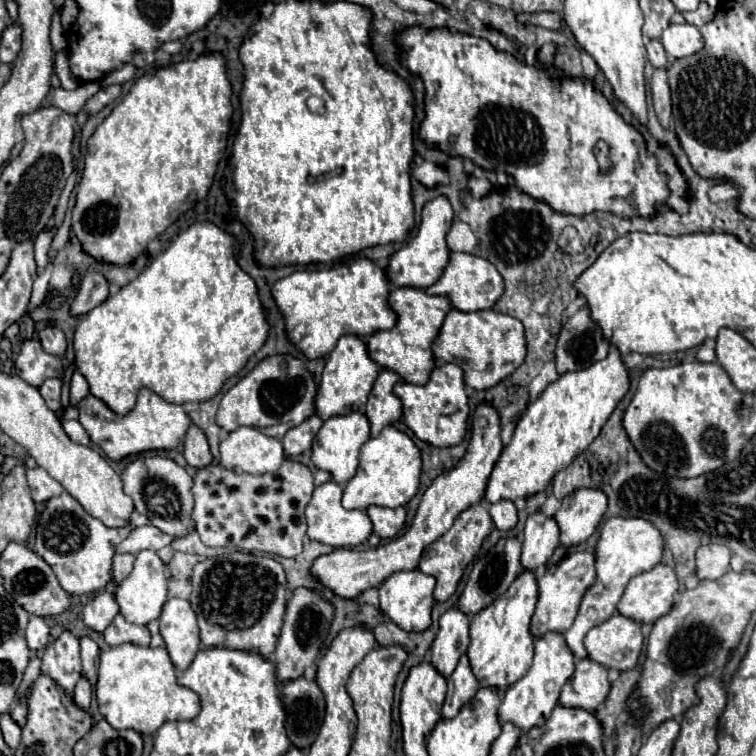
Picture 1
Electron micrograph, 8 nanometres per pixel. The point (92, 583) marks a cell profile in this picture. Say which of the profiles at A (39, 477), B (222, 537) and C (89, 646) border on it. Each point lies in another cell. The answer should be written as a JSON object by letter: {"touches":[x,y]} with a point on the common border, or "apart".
{"A":{"touches":[54,496]},"B":"apart","C":"apart"}

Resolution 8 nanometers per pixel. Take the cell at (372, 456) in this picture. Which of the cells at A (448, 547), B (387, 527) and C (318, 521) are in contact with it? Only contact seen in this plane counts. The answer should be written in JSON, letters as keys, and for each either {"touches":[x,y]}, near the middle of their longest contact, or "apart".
{"A":"apart","B":{"touches":[385,506]},"C":{"touches":[345,507]}}

